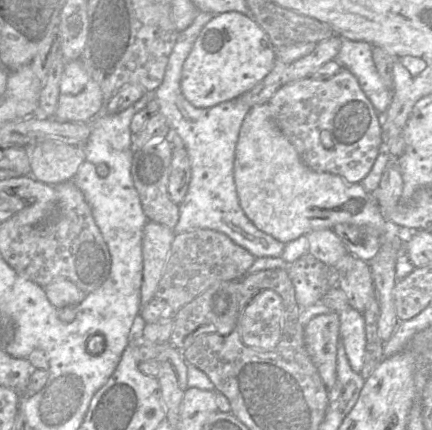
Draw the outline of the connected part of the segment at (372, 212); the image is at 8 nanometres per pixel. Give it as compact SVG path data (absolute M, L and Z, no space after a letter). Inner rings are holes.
M268 103L252 106L242 122L235 150L234 182L246 216L259 230L284 244L311 231L333 228L337 224L369 226L384 232L385 217L374 197L361 183L350 183L339 175L319 172L307 166L272 118Z

